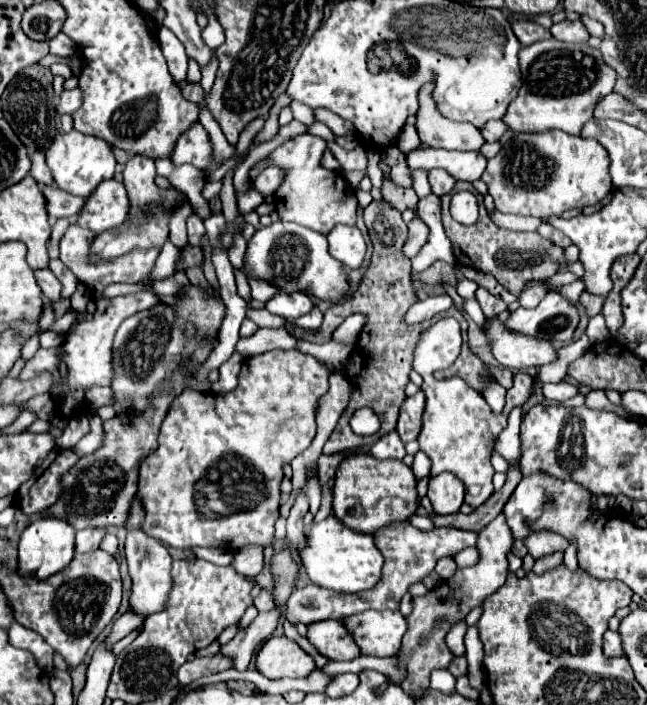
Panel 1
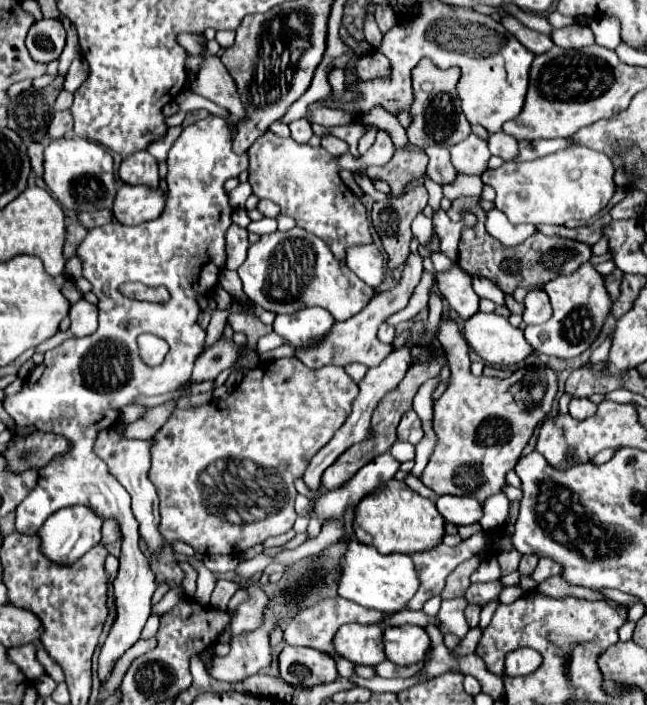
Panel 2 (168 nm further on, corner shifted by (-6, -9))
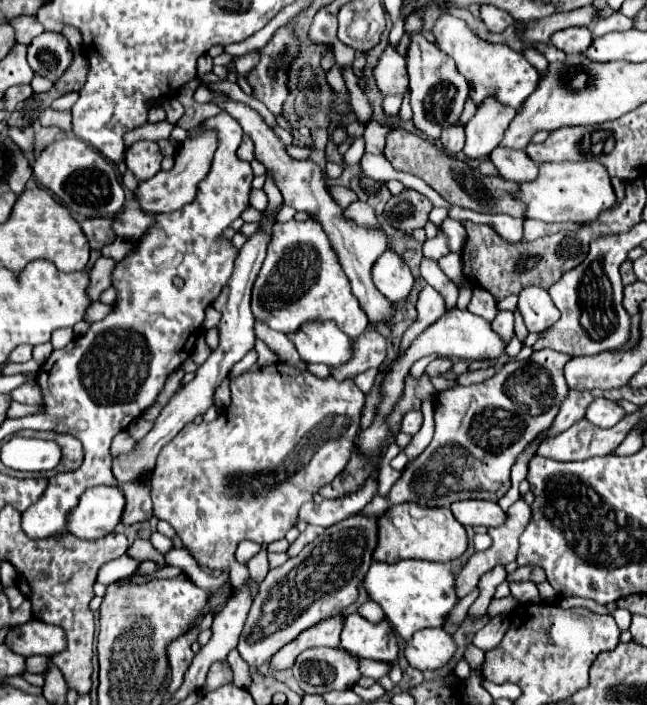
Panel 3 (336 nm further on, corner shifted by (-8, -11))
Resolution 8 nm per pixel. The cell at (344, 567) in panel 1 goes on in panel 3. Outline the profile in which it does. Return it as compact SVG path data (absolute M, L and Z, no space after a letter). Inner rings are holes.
M402 559L394 565L374 561L362 581L368 597L378 603L394 629L408 641L414 631L440 627L448 611L458 603L454 593L454 573L446 563Z

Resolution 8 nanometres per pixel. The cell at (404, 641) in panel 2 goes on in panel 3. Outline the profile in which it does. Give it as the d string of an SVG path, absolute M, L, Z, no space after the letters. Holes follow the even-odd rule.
M432 627L432 629L416 631L414 637L406 641L404 657L414 669L434 671L446 665L454 655L454 651L456 651L456 645L452 641L452 635L448 635L438 627Z

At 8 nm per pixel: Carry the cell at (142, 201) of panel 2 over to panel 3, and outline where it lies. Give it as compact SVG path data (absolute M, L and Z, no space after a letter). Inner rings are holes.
M204 133L200 137L188 139L180 145L180 153L176 155L176 163L172 167L172 171L160 171L158 175L154 175L152 179L146 179L138 185L138 189L134 191L134 197L140 205L142 211L158 215L158 213L172 213L180 207L184 207L186 203L190 203L196 195L196 187L200 183L200 179L208 173L212 155L216 151L216 137L214 133Z

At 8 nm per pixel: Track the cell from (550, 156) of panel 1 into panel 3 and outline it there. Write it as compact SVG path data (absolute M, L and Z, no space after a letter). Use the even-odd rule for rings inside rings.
M560 161L560 163L542 163L540 173L530 183L520 183L518 191L512 197L524 205L526 219L540 219L544 223L560 223L560 221L576 221L576 223L592 223L598 219L600 211L610 209L616 201L608 171L604 165L596 161Z

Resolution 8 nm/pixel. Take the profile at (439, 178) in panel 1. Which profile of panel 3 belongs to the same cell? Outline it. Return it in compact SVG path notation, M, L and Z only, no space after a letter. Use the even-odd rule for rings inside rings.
M460 123L460 127L444 129L444 135L440 137L440 141L448 155L458 155L464 147L464 125Z

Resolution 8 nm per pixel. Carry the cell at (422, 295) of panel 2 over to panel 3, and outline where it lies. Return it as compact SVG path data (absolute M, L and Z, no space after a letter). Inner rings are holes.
M436 235L434 239L428 239L426 243L424 243L424 257L426 259L434 259L434 261L438 261L440 257L444 257L444 255L448 255L450 251L448 251L448 247L446 247L446 239L444 239L444 235Z

